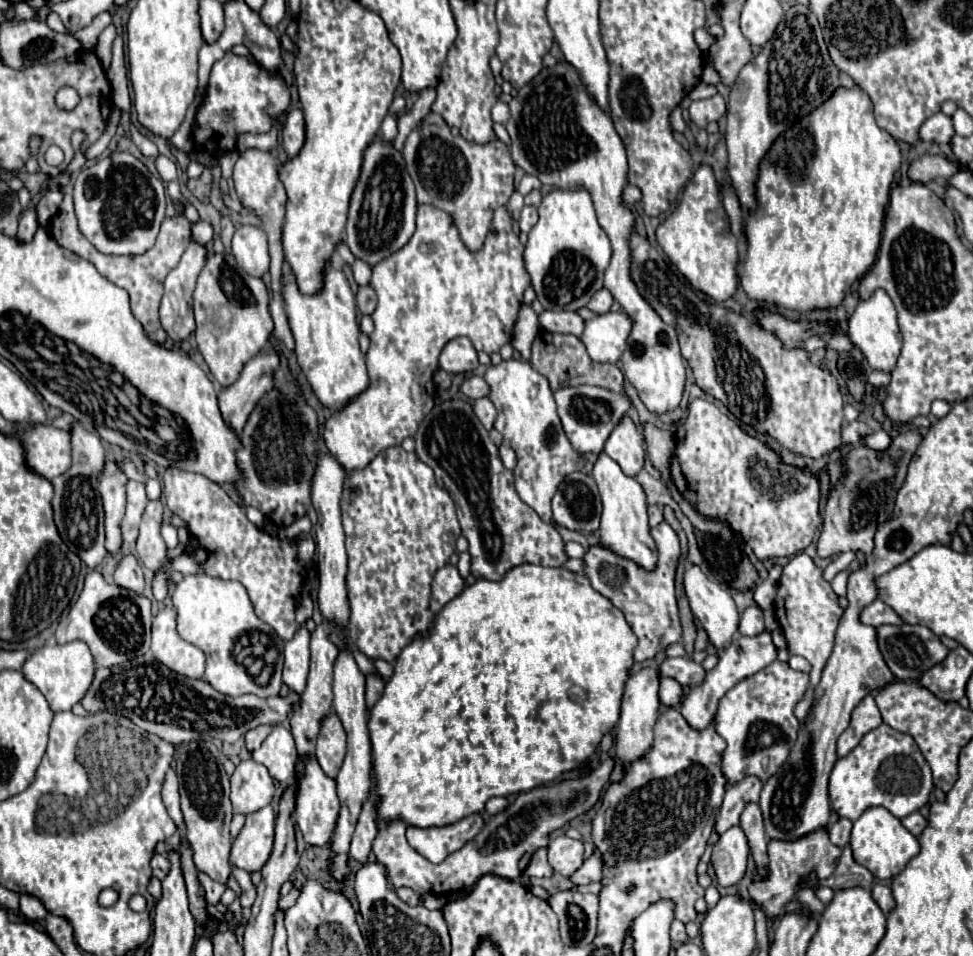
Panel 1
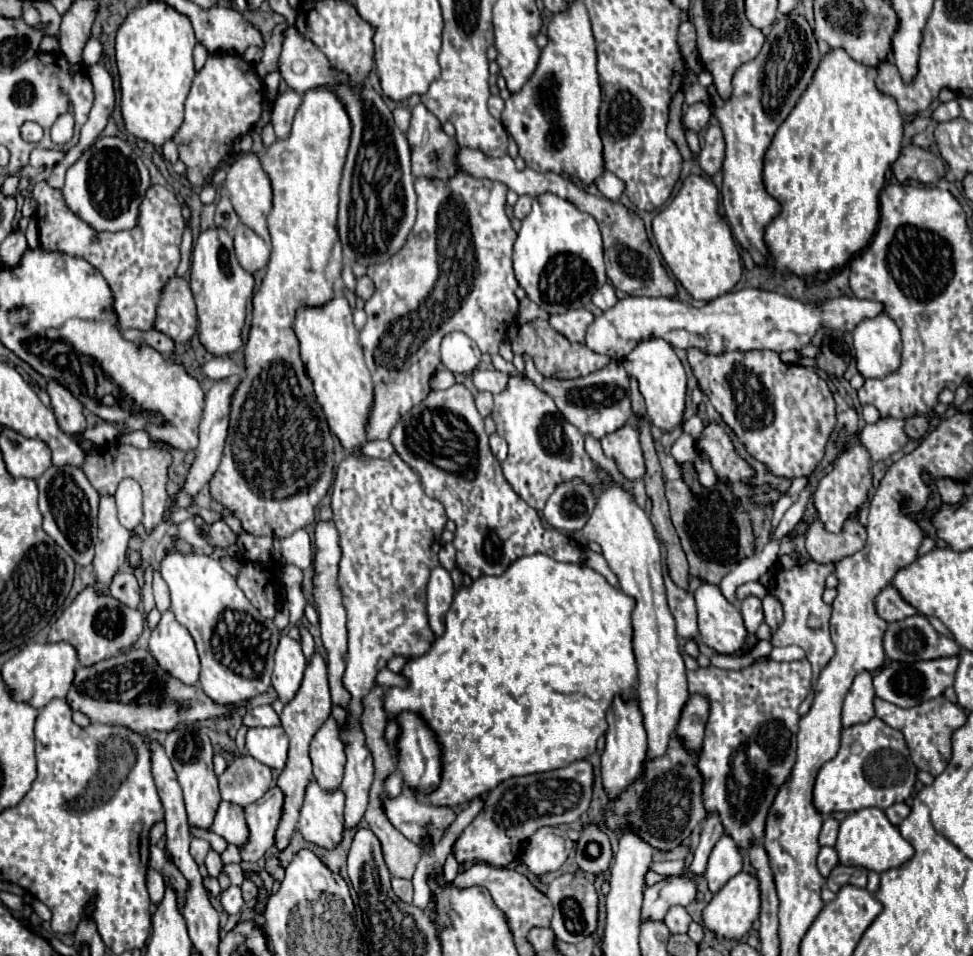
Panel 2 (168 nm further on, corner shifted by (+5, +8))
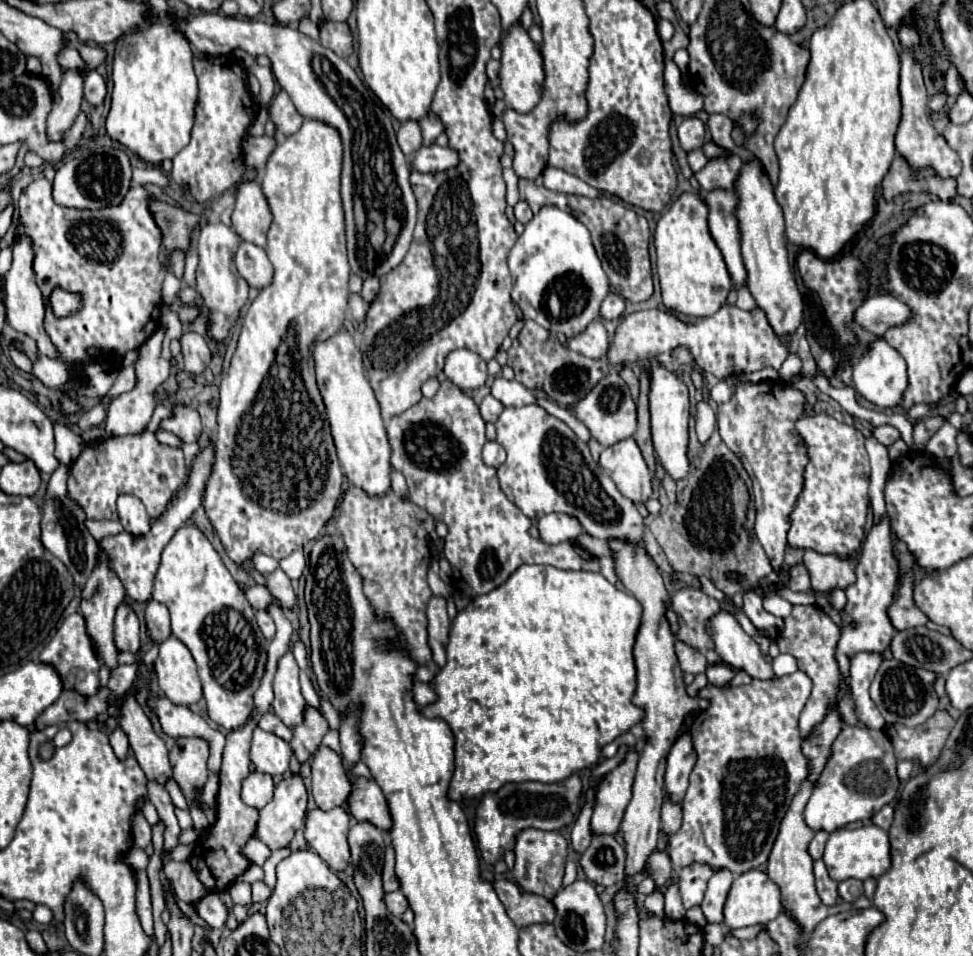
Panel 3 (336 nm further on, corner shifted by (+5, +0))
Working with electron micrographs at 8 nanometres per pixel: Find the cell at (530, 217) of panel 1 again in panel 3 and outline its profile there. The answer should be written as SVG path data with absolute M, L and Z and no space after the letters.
M520 200L520 202L514 206L514 216L516 216L518 222L526 224L526 222L530 222L530 218L532 218L532 210L530 210L530 206L528 206L526 202Z

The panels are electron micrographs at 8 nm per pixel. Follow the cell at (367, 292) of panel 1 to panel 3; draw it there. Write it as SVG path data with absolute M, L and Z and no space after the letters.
M372 276L372 278L364 280L364 288L362 288L362 298L364 298L366 302L372 302L372 300L376 298L376 294L378 294L378 286L380 286L380 280L378 280L376 276Z

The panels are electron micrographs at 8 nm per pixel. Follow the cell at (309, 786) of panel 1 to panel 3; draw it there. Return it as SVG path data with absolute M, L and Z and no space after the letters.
M316 808L306 816L306 842L334 872L344 872L350 864L350 848L346 840L350 828L348 820L344 808L332 808L328 812Z

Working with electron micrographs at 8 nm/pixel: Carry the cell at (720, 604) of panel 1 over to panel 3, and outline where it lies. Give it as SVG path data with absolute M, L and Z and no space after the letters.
M720 612L708 622L708 632L714 640L714 650L720 654L722 662L734 670L744 670L752 678L772 680L776 678L772 664L760 652L752 636L748 636L736 618L728 612Z

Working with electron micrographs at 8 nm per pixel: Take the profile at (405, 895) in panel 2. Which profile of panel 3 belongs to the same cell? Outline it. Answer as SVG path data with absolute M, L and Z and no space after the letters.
M400 890L396 892L390 892L384 896L384 902L386 902L386 908L394 914L394 916L402 916L402 912L408 908L408 902L404 898L404 894Z

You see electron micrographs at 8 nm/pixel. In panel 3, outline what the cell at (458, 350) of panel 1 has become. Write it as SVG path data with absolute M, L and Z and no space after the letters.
M452 350L444 364L444 374L462 390L474 390L484 386L488 378L486 362L472 350Z

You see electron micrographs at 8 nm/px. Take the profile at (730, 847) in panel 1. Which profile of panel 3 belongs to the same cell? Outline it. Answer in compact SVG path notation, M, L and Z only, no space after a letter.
M720 870L710 878L704 902L700 904L700 908L704 912L704 918L710 924L720 924L722 922L722 908L724 908L724 902L728 898L728 890L732 886L732 880L734 880L734 876L728 870Z

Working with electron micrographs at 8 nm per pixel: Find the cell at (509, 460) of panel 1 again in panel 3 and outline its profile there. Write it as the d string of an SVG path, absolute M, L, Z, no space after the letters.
M486 442L484 444L484 464L498 468L506 460L506 452L498 442Z

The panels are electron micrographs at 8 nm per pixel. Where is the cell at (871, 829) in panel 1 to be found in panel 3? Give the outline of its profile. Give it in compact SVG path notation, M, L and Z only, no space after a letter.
M864 824L856 830L840 828L830 834L822 860L826 862L826 870L830 870L830 878L834 878L836 882L844 882L846 878L858 878L858 880L878 878L890 868L888 834L874 824Z

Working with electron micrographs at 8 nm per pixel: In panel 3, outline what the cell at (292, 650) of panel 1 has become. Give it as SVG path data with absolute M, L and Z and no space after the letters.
M288 652L284 658L278 662L278 672L274 676L274 702L272 702L274 714L288 726L300 726L306 710L306 702L300 692L300 682L298 682L298 664Z

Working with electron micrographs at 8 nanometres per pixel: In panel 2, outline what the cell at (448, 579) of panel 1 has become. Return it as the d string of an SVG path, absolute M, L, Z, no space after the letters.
M442 566L434 568L428 580L428 620L436 636L444 632L444 614L454 598L454 584L450 572Z

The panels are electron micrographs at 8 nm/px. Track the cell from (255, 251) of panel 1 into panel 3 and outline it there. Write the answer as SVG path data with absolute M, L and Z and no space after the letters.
M240 242L236 252L236 270L252 288L266 288L272 282L274 268L264 252L264 248L250 242Z

